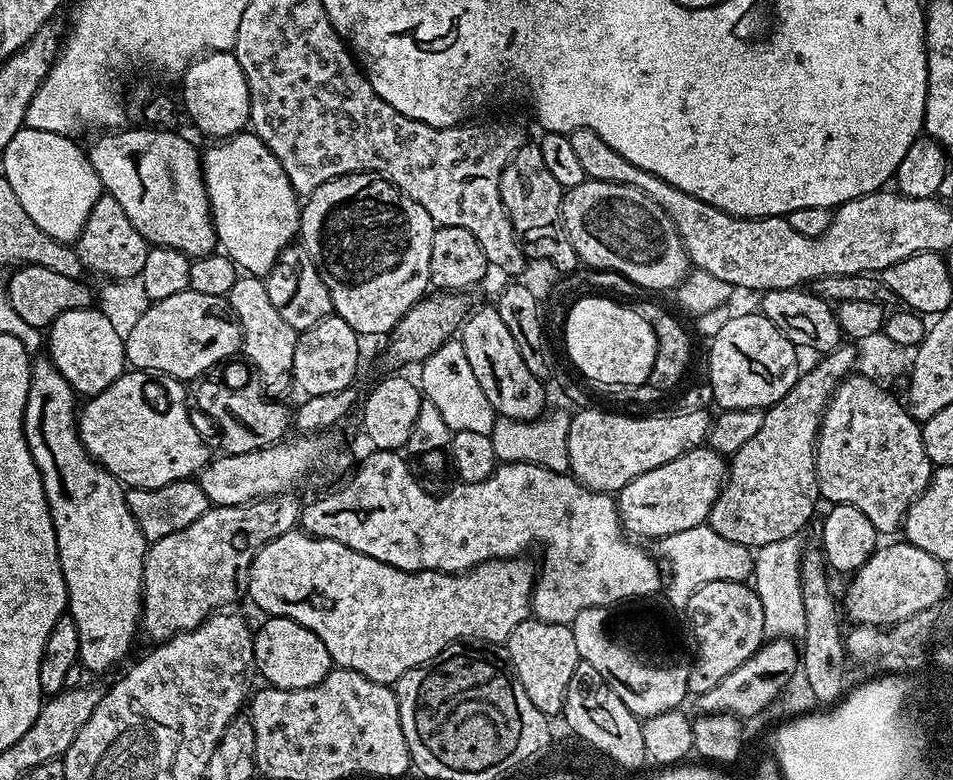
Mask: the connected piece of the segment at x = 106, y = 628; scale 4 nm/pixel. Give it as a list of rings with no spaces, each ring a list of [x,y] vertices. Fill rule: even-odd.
[[[43,359],[38,362],[35,361],[32,364],[32,377],[28,380],[28,401],[26,402],[26,410],[24,411],[24,437],[28,443],[30,454],[34,458],[34,462],[40,471],[42,486],[48,499],[48,509],[54,522],[58,558],[60,559],[62,574],[64,575],[66,590],[68,591],[68,606],[66,612],[78,626],[78,646],[80,647],[79,663],[82,665],[85,673],[108,672],[115,664],[120,664],[127,658],[128,651],[131,650],[132,643],[136,640],[136,632],[138,636],[138,625],[142,620],[142,597],[144,594],[144,554],[148,551],[150,544],[149,541],[144,539],[142,530],[138,530],[138,522],[134,522],[134,514],[130,514],[130,506],[124,497],[126,491],[125,485],[111,476],[98,461],[92,459],[91,454],[86,451],[84,443],[80,440],[78,431],[78,403],[76,404],[76,400],[78,401],[77,393],[73,392],[70,382],[66,382],[66,378],[62,378],[59,370],[52,365],[51,359]]]

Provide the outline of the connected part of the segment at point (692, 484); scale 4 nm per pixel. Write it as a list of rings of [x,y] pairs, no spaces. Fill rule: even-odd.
[[[707,446],[694,448],[657,469],[639,474],[618,493],[624,531],[636,538],[659,538],[705,523],[725,479],[725,457]]]

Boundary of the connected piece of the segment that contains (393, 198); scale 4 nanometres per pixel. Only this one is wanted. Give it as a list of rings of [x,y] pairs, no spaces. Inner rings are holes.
[[[355,172],[352,176],[339,176],[322,186],[318,186],[312,191],[311,196],[303,201],[300,210],[300,234],[298,240],[319,265],[322,282],[326,282],[326,290],[330,290],[335,315],[341,316],[361,337],[367,338],[367,336],[380,335],[383,337],[385,334],[391,333],[394,325],[429,291],[430,246],[434,242],[437,227],[437,224],[430,218],[430,214],[426,214],[426,210],[422,210],[422,206],[418,206],[418,202],[414,202],[414,198],[410,198],[400,191],[392,183],[391,179],[374,172]]]

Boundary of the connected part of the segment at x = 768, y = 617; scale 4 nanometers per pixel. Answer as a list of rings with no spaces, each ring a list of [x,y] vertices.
[[[799,535],[767,543],[754,554],[752,586],[760,598],[764,613],[764,632],[767,639],[803,639],[806,612],[802,603],[801,558],[806,545]]]

